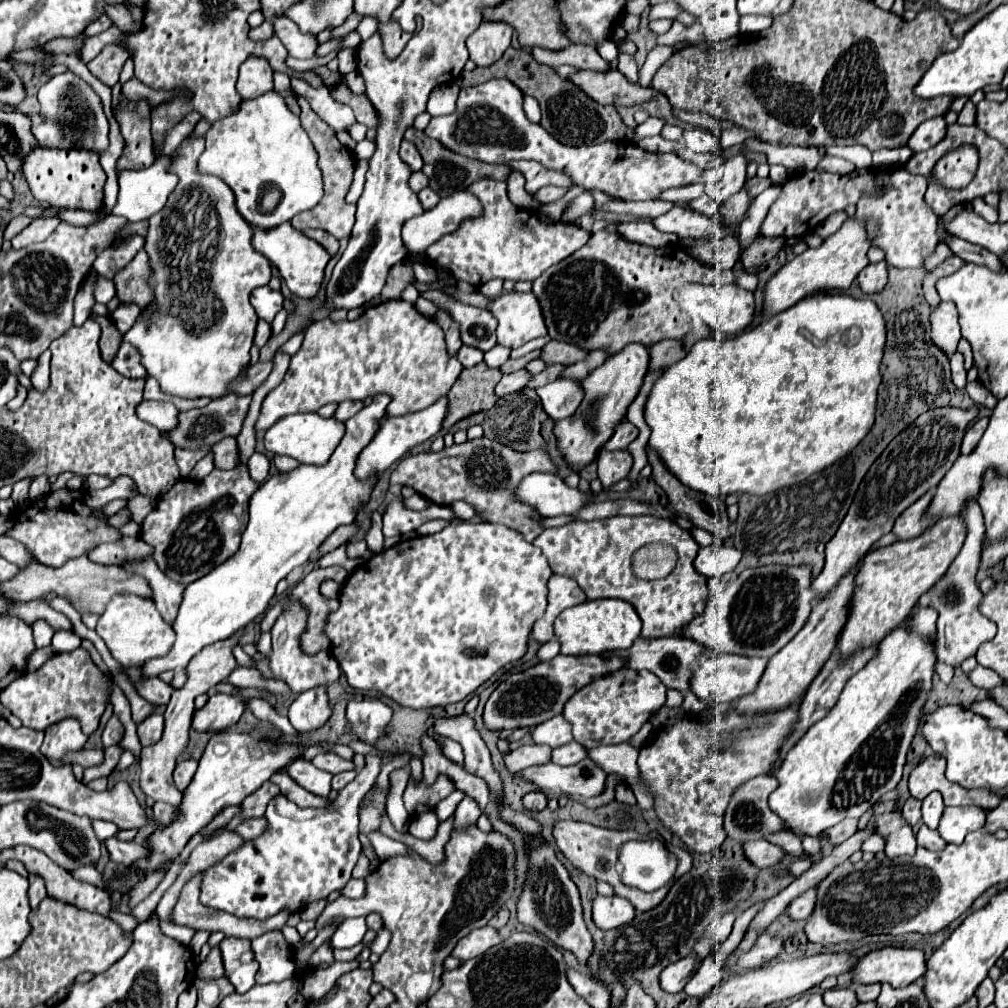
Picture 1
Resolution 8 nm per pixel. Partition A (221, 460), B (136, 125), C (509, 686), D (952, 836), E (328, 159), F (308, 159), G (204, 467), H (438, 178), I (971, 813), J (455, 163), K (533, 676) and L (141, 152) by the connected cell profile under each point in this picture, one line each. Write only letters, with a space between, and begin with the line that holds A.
A
B L
C K
D I
E
F
G
H J

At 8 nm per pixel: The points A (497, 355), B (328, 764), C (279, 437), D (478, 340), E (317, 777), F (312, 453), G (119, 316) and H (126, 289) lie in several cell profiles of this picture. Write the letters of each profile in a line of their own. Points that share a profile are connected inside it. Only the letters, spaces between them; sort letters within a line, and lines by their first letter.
A
B
C F
D
E
G
H

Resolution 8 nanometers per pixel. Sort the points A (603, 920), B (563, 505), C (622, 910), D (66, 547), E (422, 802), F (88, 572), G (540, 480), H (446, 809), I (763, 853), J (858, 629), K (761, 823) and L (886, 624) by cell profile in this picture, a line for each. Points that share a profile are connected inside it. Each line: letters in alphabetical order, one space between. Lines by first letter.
A C
B G
D
E
F
H
I
J L
K

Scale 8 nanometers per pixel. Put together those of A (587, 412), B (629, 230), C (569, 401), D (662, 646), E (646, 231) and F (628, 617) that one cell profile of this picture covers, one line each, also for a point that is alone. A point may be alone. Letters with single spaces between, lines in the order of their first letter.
A
B E
C
D
F

